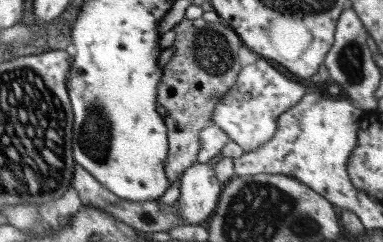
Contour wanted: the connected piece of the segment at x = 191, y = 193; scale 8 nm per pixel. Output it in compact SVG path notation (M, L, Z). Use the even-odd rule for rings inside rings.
M214 160L194 161L180 179L177 216L187 224L198 225L215 211L222 184L215 179Z

